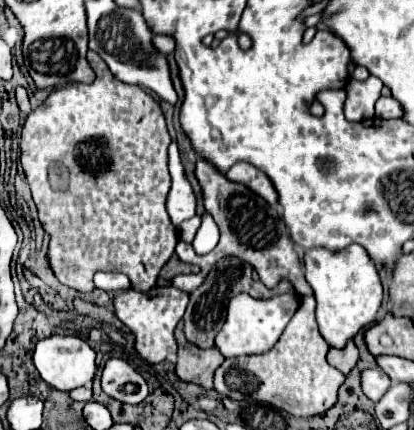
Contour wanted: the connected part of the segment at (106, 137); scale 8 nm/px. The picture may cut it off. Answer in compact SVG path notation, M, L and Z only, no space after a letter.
M89 51L87 59L91 61L93 71L97 73L97 79L91 85L71 85L71 87L61 87L57 91L52 91L51 95L45 99L43 105L39 105L37 109L33 109L23 125L23 133L21 133L21 165L27 177L27 183L31 187L31 195L33 201L37 205L39 211L39 221L45 229L45 233L49 233L49 249L47 249L47 259L49 259L49 267L53 271L53 275L57 277L57 281L69 289L87 293L93 291L93 273L97 269L107 269L107 271L121 271L131 279L131 288L135 291L147 292L156 286L157 273L159 269L169 261L169 257L175 251L175 245L179 241L179 231L177 227L171 223L169 213L165 209L165 199L167 193L171 189L171 177L169 177L169 169L167 169L167 147L171 143L171 135L167 131L167 123L165 123L165 115L159 107L159 103L145 93L141 87L135 85L125 85L121 81L117 81L113 77L113 73L109 73L109 67L105 65L105 61L101 61L101 57L97 57L97 53Z

